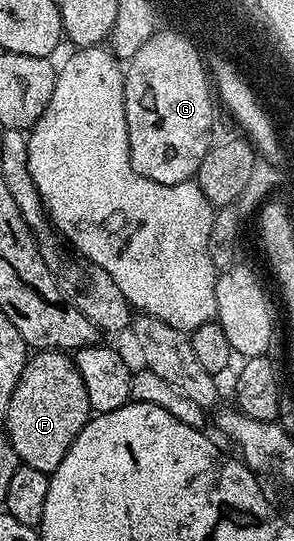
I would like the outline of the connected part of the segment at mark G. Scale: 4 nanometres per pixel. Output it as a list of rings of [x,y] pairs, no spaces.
[[[166,28],[158,29],[146,39],[133,58],[128,59],[123,73],[129,159],[135,172],[159,184],[190,181],[196,175],[199,164],[203,164],[203,156],[209,151],[211,145],[209,133],[213,130],[213,102],[215,104],[211,78],[207,73],[206,63],[203,61],[198,43],[189,40],[185,32],[172,36]]]

